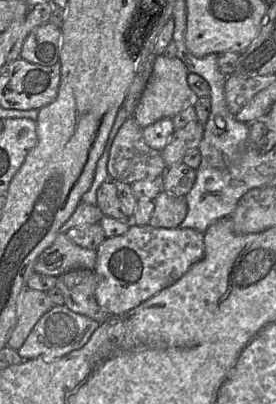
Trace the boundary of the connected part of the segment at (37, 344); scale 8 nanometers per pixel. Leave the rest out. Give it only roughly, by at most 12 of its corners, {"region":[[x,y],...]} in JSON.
{"region":[[54,305],[18,353],[24,360],[82,348],[100,322]]}

